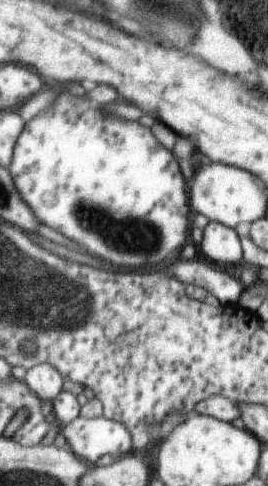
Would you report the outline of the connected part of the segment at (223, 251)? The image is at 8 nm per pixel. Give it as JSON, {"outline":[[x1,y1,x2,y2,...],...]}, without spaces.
{"outline":[[211,222,205,230,203,253,212,263,225,268,244,264,245,251,239,233,224,223]]}

